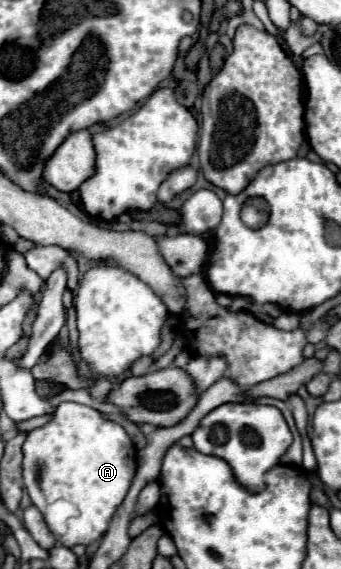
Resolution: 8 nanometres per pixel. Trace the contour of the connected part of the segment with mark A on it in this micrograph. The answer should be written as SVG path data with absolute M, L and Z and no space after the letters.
M57 404L51 420L45 426L27 432L23 444L23 486L27 488L31 502L41 512L55 500L69 500L79 508L79 516L69 520L67 532L59 538L67 548L75 544L87 546L105 534L135 472L137 450L129 434L99 410L85 404Z

